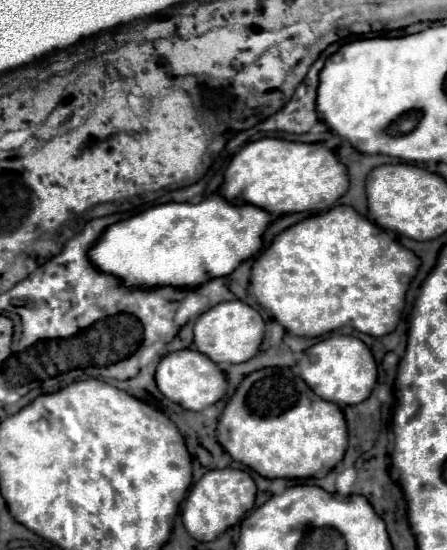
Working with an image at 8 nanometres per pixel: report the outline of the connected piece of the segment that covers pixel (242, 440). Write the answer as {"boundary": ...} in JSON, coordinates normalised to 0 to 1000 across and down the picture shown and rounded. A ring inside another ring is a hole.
{"boundary":[[[591,669],[555,680],[510,727],[483,796],[519,836],[591,869],[725,869],[770,833],[779,811],[765,745],[707,724],[649,669]]]}

